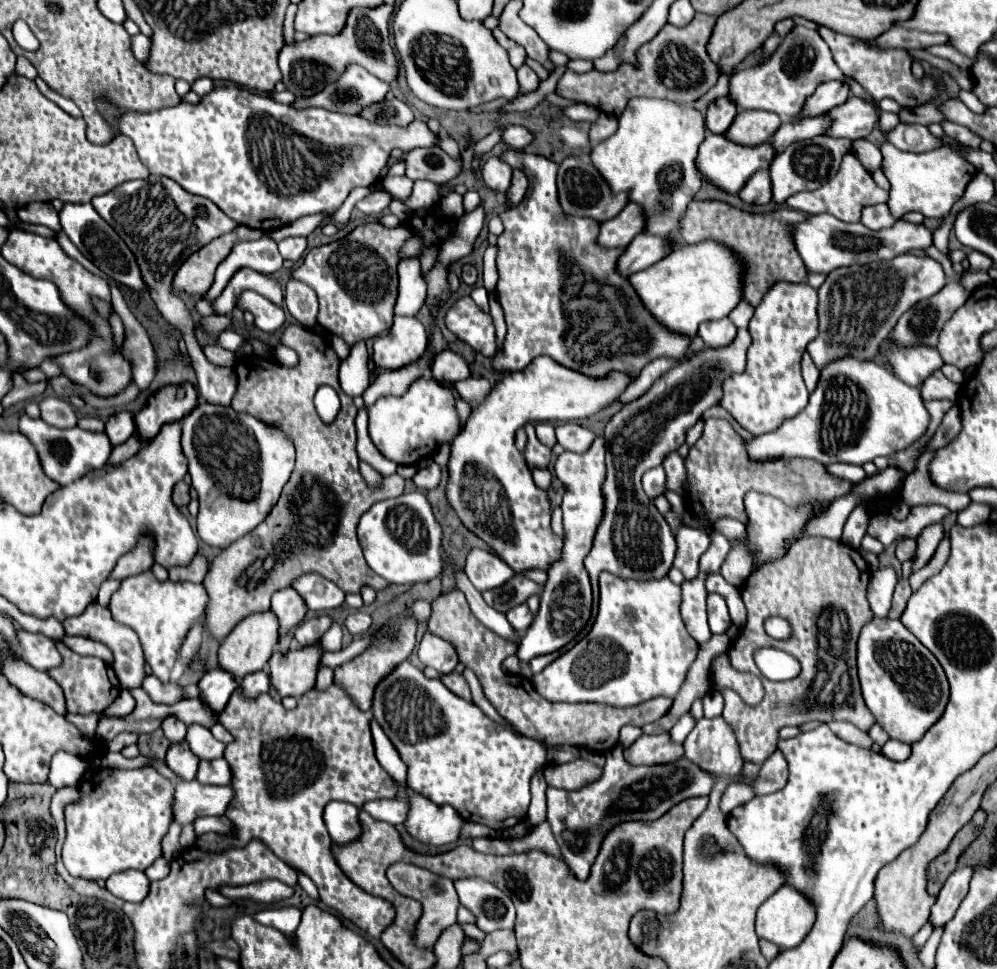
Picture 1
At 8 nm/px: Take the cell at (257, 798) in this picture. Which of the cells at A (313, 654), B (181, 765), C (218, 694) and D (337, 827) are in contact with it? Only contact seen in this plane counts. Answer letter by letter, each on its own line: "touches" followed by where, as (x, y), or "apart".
A: touches (305, 692)
B: apart
C: touches (228, 700)
D: touches (323, 817)

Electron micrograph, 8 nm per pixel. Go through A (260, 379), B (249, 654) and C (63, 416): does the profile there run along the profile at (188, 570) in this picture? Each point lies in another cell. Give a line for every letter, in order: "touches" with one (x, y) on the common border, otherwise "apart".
A: touches (207, 571)
B: apart
C: apart

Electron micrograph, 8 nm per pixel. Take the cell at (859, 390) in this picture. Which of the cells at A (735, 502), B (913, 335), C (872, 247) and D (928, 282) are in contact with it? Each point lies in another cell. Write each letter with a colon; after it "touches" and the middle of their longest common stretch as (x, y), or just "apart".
A: touches (781, 457)
B: apart
C: apart
D: touches (851, 356)

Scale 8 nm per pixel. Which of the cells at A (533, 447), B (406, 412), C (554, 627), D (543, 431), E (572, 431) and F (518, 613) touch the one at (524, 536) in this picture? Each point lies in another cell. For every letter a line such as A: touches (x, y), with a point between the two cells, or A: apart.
A: touches (525, 461)
B: touches (456, 436)
C: touches (561, 555)
D: touches (544, 421)
E: touches (568, 421)
F: apart

